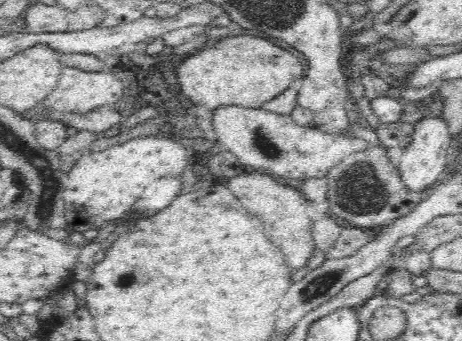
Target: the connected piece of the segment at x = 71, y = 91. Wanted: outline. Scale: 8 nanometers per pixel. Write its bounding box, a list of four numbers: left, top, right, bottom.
[43,66,123,114]

